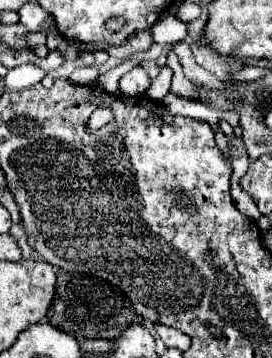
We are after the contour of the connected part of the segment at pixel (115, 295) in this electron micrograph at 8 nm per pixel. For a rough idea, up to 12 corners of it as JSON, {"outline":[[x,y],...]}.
{"outline":[[57,272],[47,318],[75,338],[115,340],[131,300],[107,280]]}

